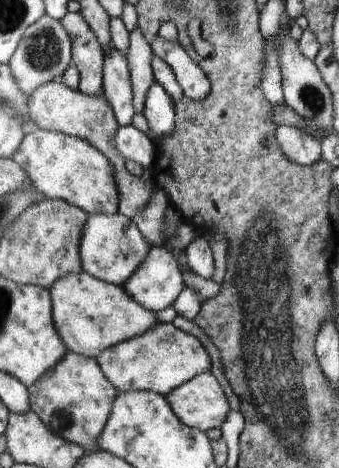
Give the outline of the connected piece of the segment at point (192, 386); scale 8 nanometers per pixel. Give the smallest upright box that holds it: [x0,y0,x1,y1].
[165,373,235,432]

